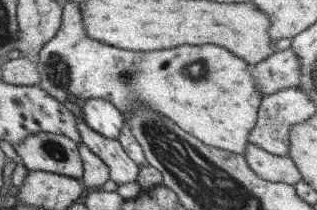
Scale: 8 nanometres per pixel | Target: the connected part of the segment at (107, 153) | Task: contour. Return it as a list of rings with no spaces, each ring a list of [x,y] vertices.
[[[67,102],[66,106],[70,108],[76,118],[76,128],[81,137],[81,144],[84,144],[104,162],[108,170],[108,179],[117,186],[136,181],[139,166],[128,158],[117,140],[109,140],[104,136],[99,136],[91,128],[88,128],[79,118],[80,106],[78,103]]]

